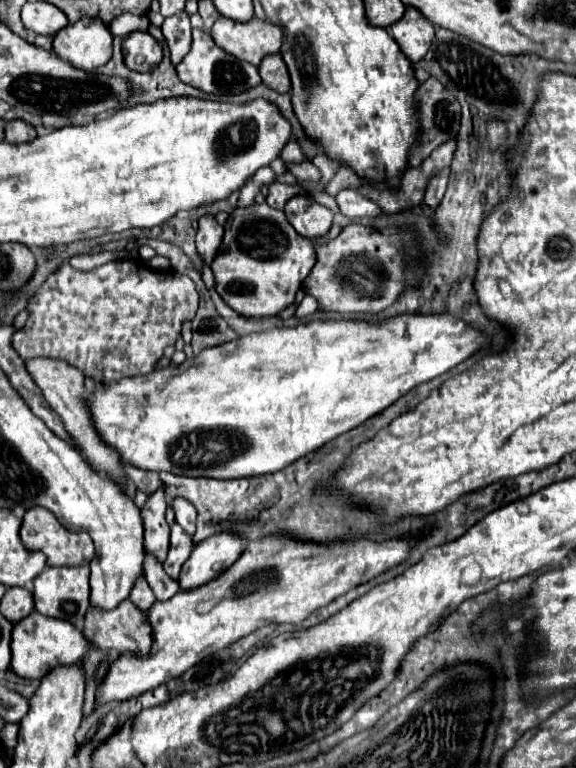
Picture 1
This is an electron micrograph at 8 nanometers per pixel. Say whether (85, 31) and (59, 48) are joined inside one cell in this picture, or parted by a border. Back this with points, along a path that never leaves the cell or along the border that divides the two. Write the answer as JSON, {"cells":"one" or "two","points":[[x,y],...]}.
{"cells":"one","points":[[81,45],[73,51]]}

